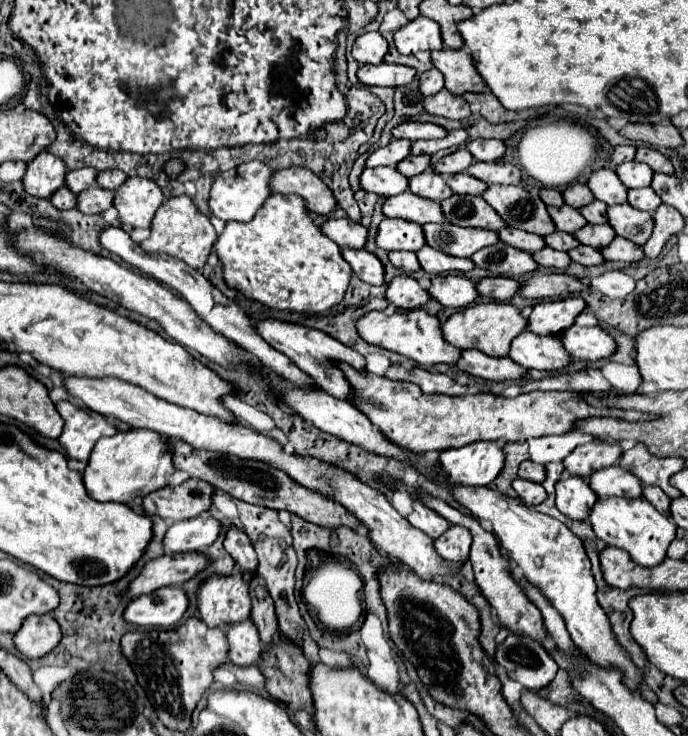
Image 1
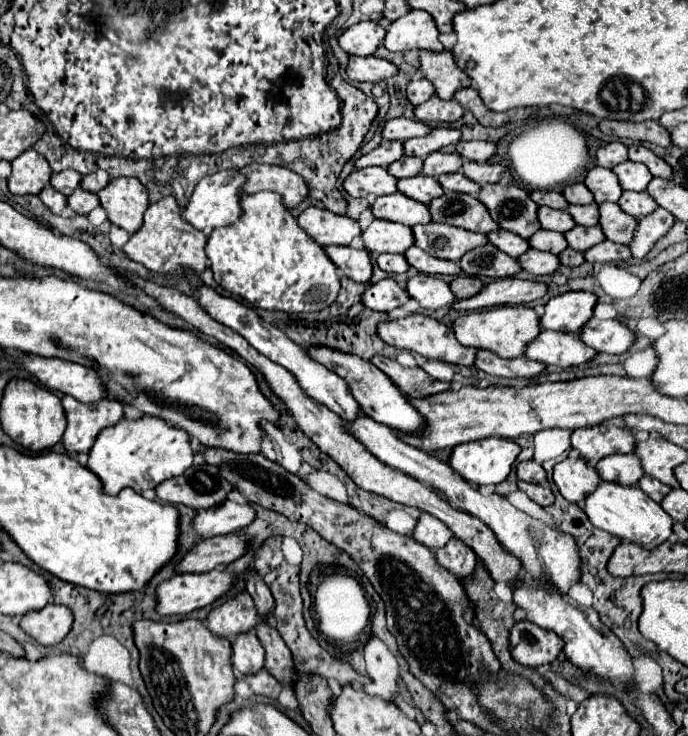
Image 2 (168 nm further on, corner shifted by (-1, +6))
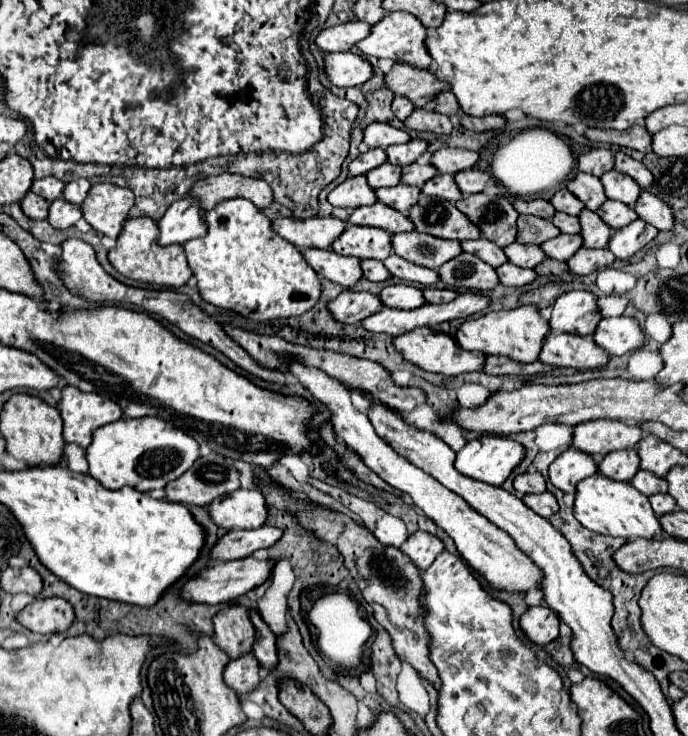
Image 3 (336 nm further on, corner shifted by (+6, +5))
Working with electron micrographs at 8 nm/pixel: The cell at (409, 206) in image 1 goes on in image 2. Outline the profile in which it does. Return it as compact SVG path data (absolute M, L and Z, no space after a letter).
M402 193L378 197L374 201L374 205L370 207L370 211L376 219L396 221L396 223L402 223L408 227L414 227L418 223L430 223L428 207L424 203L404 197Z

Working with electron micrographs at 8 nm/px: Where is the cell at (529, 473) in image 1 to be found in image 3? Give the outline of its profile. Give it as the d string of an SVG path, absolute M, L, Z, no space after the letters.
M525 472L515 476L513 486L519 494L529 494L529 492L545 492L545 480L539 472Z

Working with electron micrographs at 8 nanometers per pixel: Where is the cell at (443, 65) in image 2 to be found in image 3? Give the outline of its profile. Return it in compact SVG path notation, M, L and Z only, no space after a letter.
M395 64L385 74L385 84L399 96L407 96L417 108L427 106L435 96L449 88L447 82L437 80L431 70L415 68L411 64Z

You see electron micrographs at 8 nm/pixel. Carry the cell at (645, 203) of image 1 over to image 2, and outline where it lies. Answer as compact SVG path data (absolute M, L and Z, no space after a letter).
M624 191L622 197L618 199L618 205L620 205L620 209L624 209L624 213L628 213L628 215L632 215L636 219L652 213L658 207L656 201L646 191L642 191L642 193Z

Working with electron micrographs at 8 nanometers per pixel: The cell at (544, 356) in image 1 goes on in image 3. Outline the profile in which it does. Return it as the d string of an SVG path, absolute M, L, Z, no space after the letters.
M549 332L539 360L551 366L563 368L577 368L577 370L591 370L607 364L609 354L601 350L591 336L577 336L577 334L553 334Z

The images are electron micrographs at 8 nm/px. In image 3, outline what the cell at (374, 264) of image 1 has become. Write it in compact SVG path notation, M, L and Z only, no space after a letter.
M307 248L303 250L303 258L313 266L313 270L321 272L325 278L345 286L353 288L359 278L363 276L361 264L353 256L341 256L333 250L319 250L319 248Z

